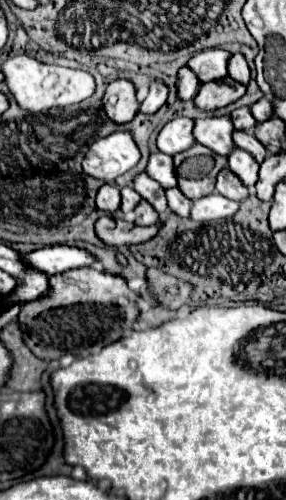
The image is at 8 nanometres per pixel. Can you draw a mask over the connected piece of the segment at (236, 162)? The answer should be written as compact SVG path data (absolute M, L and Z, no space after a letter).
M232 150L228 158L228 168L242 180L246 188L254 186L258 180L258 162L254 162L254 158L250 158L250 154L246 154L244 150Z

